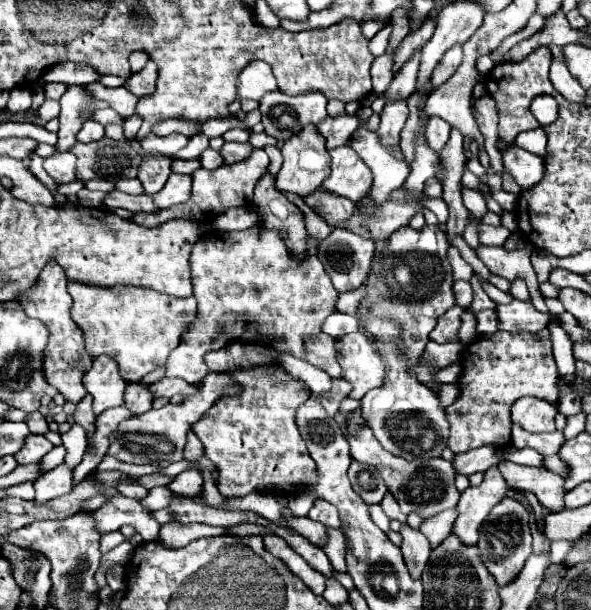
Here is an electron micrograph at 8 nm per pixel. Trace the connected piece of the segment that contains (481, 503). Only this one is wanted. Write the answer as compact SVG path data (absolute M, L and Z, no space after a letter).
M490 467L484 473L484 481L478 487L468 487L460 501L458 501L458 519L454 523L454 533L460 537L466 545L478 543L478 529L488 517L488 513L498 505L506 495L510 487L504 483L502 473L498 473L496 467Z

